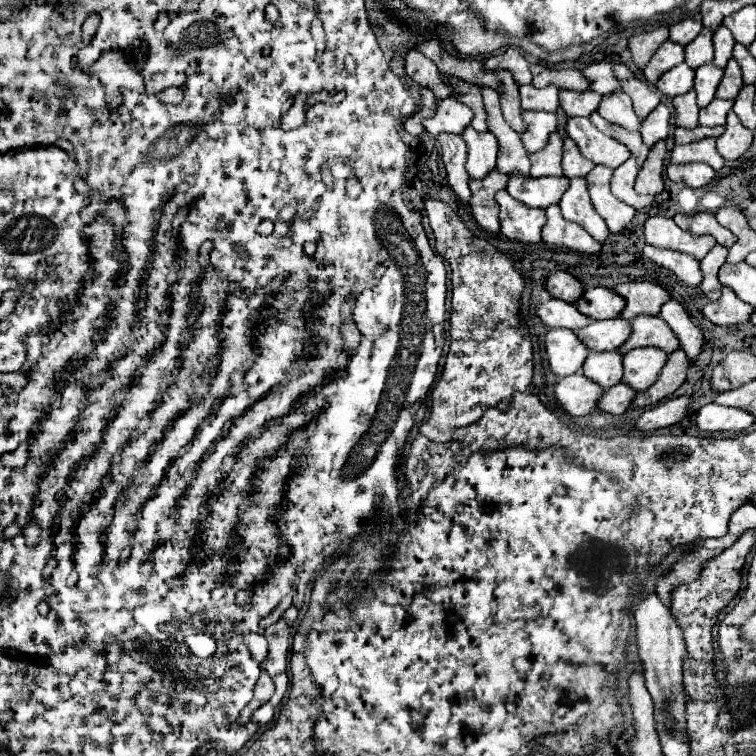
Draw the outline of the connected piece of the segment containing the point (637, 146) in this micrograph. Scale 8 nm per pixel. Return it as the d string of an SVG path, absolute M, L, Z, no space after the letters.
M595 111L593 115L589 115L589 119L591 119L591 123L593 123L599 131L603 131L605 135L615 137L617 141L621 141L623 145L627 145L627 149L635 155L635 159L637 159L637 165L639 165L639 167L645 163L647 153L649 153L649 147L645 147L645 143L643 143L643 139L641 139L639 131L629 131L629 129L625 129L625 127L613 125L613 123L605 121L597 111Z

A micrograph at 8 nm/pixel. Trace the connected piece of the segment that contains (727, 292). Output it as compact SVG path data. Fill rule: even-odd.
M725 287L723 289L723 295L713 301L713 303L707 303L703 307L703 315L715 323L715 325L737 325L737 323L745 323L749 321L751 313L755 311L753 305L741 301L733 289Z

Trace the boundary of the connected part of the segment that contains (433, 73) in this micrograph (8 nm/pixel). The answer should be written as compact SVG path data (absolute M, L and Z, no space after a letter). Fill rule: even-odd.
M411 49L405 55L405 71L415 83L431 89L437 99L445 99L445 97L453 95L453 87L449 83L445 83L443 75L437 71L435 63L429 61L425 55L421 55L415 49Z

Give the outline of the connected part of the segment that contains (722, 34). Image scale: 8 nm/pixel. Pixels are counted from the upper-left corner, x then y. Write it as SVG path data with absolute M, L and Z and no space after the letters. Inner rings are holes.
M721 25L721 27L713 33L713 47L715 47L715 59L713 59L713 65L725 67L727 61L731 59L733 45L735 45L735 39L733 39L731 31L729 31L727 27Z

